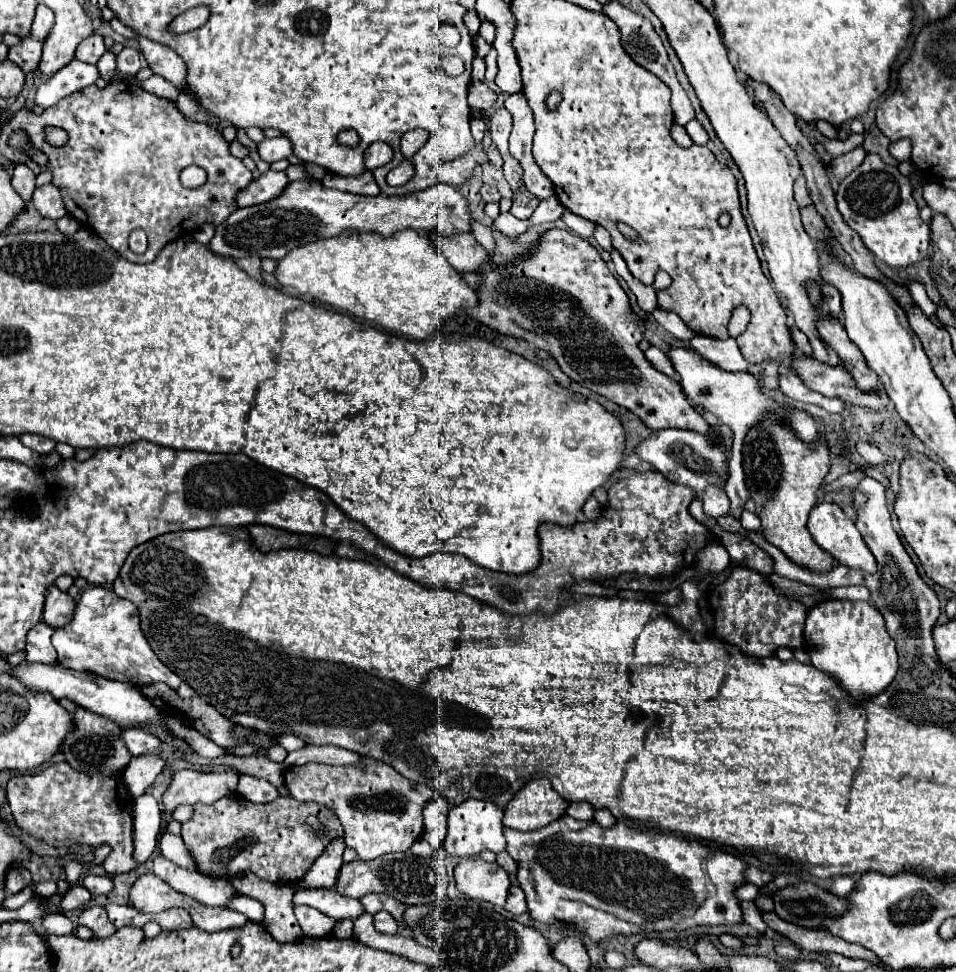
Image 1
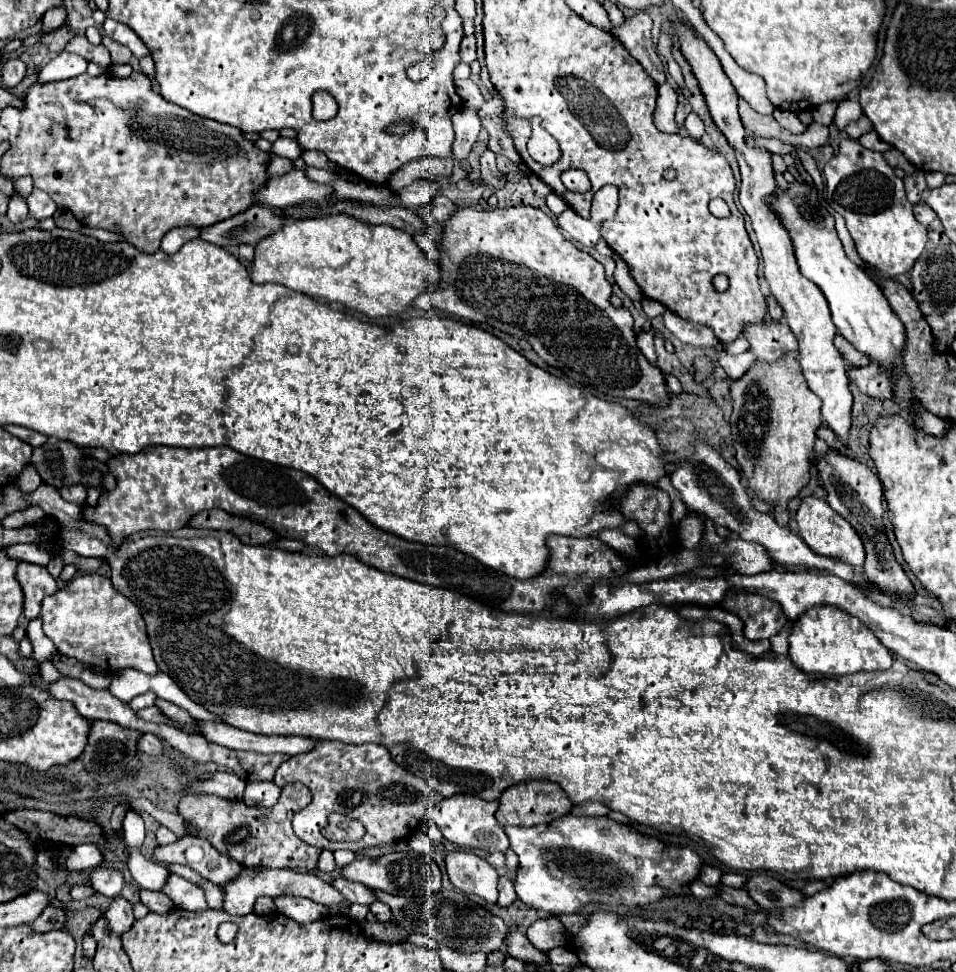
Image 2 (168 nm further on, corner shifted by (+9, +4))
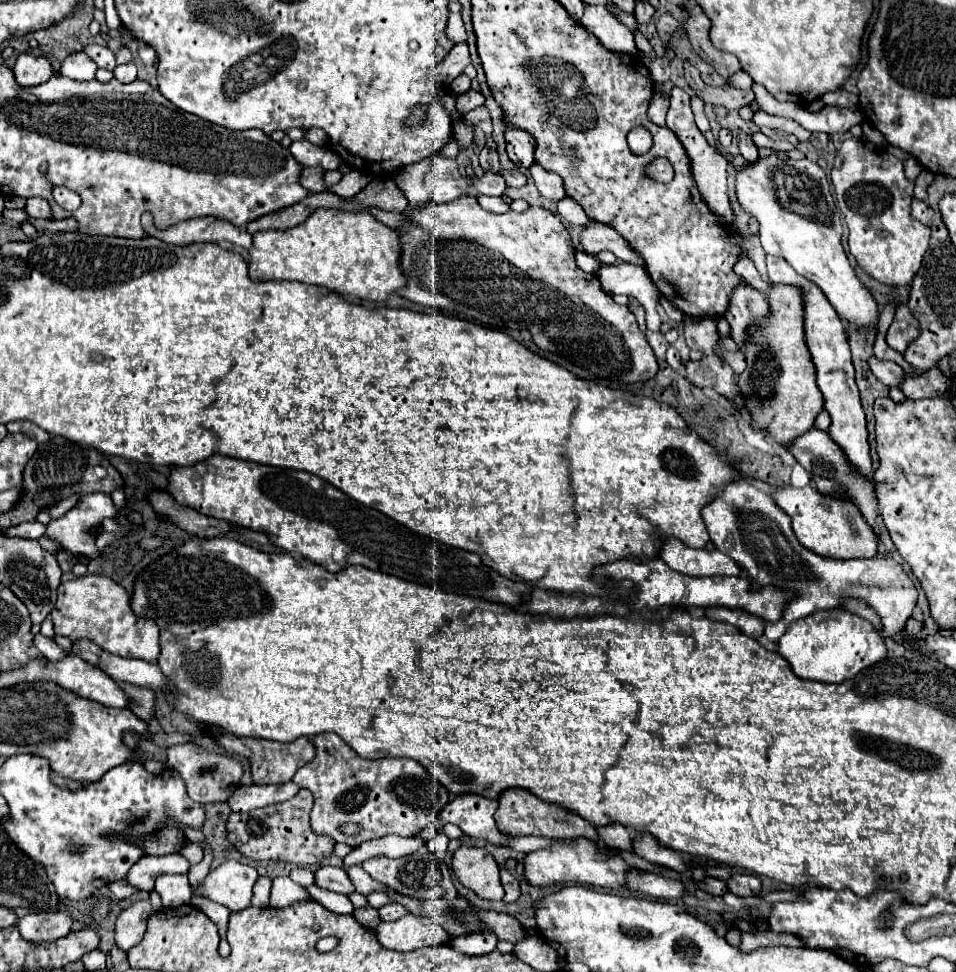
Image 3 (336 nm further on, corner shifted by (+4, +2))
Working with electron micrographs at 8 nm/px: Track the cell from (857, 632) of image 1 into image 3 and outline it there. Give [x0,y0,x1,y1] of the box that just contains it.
[777,608,887,684]

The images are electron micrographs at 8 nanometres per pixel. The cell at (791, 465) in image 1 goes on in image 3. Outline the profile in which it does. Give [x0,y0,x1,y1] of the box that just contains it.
[737,286,823,448]

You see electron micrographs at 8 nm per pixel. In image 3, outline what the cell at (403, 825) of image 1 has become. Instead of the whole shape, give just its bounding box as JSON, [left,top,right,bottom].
[293,734,449,846]

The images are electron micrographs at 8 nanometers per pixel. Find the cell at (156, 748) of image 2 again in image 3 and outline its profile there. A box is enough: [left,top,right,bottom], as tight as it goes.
[167,744,243,804]

